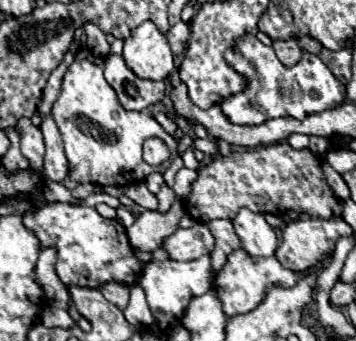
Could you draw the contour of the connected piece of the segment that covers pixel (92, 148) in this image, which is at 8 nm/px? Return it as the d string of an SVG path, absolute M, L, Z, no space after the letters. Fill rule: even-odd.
M86 48L78 50L74 64L64 76L62 92L54 102L52 116L64 140L70 178L80 184L92 182L100 186L126 186L130 182L144 180L144 176L152 172L164 172L166 166L154 168L142 158L142 142L152 136L162 138L168 148L174 150L172 158L178 152L178 142L152 116L122 108L116 92L104 78L104 58L94 56ZM110 136L114 136L114 140L110 140Z

